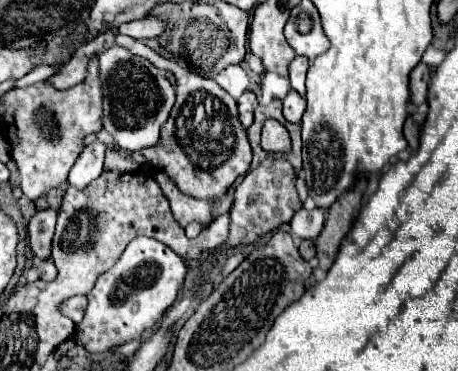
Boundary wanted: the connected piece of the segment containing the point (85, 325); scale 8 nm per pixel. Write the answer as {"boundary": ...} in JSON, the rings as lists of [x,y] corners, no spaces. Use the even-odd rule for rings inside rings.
{"boundary":[[[134,238],[118,264],[100,274],[94,290],[88,294],[84,320],[76,326],[78,340],[88,352],[106,352],[108,348],[126,344],[150,328],[178,298],[188,274],[186,260],[154,238]]]}

